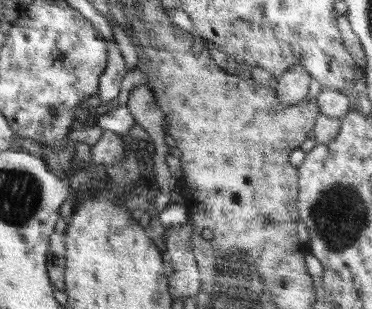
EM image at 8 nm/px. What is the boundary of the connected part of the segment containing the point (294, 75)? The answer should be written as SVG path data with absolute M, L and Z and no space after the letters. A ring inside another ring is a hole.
M300 66L293 67L285 72L279 80L274 82L278 103L285 106L302 103L308 95L310 81L306 70Z

